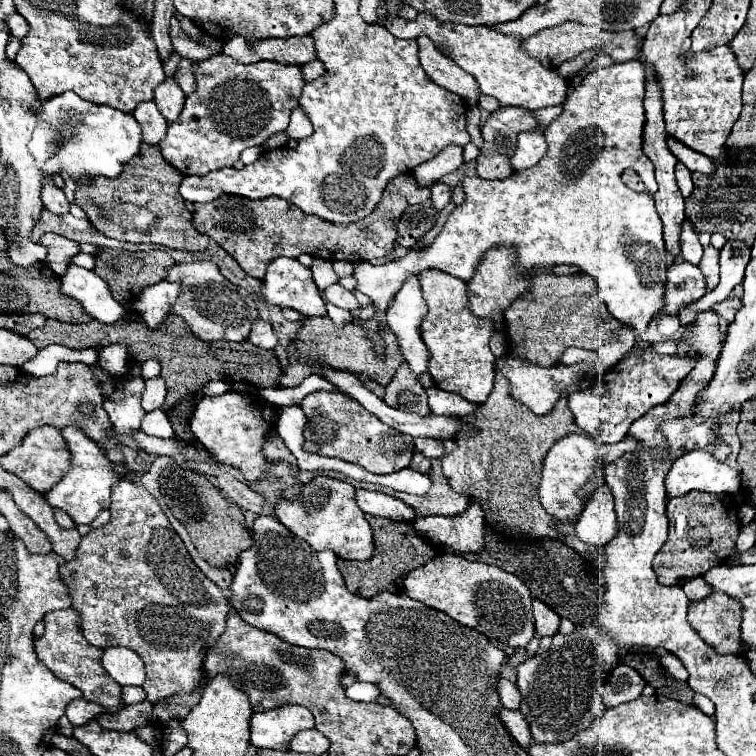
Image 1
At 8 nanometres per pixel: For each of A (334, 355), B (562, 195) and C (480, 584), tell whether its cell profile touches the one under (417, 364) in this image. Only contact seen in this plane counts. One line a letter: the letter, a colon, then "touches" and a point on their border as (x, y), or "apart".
A: touches (397, 340)
B: touches (403, 284)
C: apart

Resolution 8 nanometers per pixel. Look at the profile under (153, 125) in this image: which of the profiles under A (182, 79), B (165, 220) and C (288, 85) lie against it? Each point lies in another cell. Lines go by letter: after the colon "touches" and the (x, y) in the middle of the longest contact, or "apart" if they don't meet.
A: apart
B: touches (150, 144)
C: touches (165, 134)

